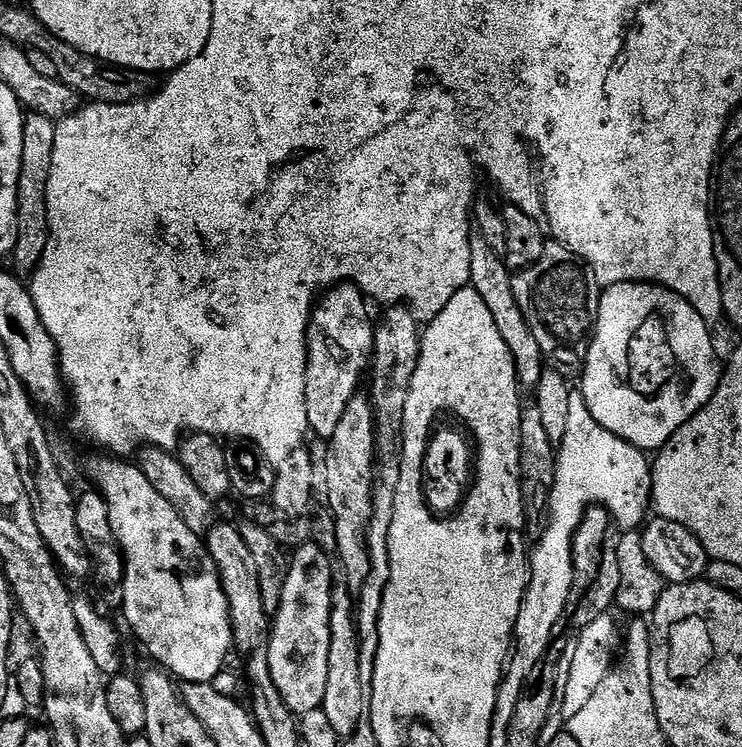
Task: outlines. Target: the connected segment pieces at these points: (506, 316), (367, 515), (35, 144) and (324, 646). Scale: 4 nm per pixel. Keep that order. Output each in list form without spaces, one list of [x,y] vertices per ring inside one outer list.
[[[473,235],[470,242],[470,286],[478,290],[482,302],[486,302],[490,315],[494,318],[494,326],[498,326],[498,334],[502,334],[502,342],[506,342],[514,358],[519,387],[532,390],[546,370],[546,361],[538,341],[530,332],[530,326],[526,326],[526,318],[522,318],[522,310],[518,310],[518,298],[514,298],[512,278],[513,273],[504,264],[504,257],[490,250],[481,236]]]
[[[358,394],[346,406],[346,414],[338,422],[334,434],[326,442],[328,448],[324,452],[324,468],[322,464],[322,488],[328,491],[328,508],[332,520],[335,521],[336,546],[338,564],[344,567],[343,583],[348,591],[358,594],[362,586],[366,586],[366,578],[370,572],[368,554],[368,523],[372,517],[372,485],[376,482],[376,419],[372,414],[372,402],[367,395]]]
[[[35,114],[25,115],[22,130],[22,166],[18,174],[18,242],[10,254],[15,271],[31,274],[36,271],[48,241],[48,183],[50,162],[54,162],[54,134],[57,121]]]
[[[316,542],[311,544],[304,544],[296,553],[291,554],[290,563],[287,565],[287,572],[285,574],[285,585],[282,587],[281,604],[278,606],[274,619],[270,624],[270,639],[268,641],[268,661],[270,662],[270,678],[274,682],[274,686],[278,690],[278,694],[282,694],[282,700],[286,702],[286,706],[297,717],[304,718],[307,712],[319,713],[324,706],[324,699],[326,698],[326,680],[329,673],[330,665],[330,646],[331,646],[331,608],[332,608],[332,592],[334,587],[334,580],[332,580],[332,564],[334,568],[334,560],[332,560],[327,551]]]

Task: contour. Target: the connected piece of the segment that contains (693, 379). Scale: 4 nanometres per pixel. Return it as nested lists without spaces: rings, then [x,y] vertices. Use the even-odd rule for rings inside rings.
[[[622,282],[621,284],[609,284],[601,292],[604,293],[601,296],[599,293],[598,303],[594,308],[594,327],[590,333],[590,339],[586,344],[586,355],[582,365],[584,381],[578,385],[578,391],[584,397],[590,414],[594,414],[594,422],[598,422],[598,426],[602,426],[610,434],[614,434],[618,438],[630,442],[634,447],[639,448],[641,452],[652,454],[663,448],[665,442],[686,421],[694,418],[694,414],[698,414],[698,410],[702,410],[702,406],[706,406],[706,402],[710,402],[710,398],[714,398],[714,394],[718,390],[722,375],[722,364],[721,361],[720,364],[716,361],[716,348],[712,345],[712,332],[708,329],[703,318],[700,317],[703,315],[699,309],[690,306],[690,302],[686,302],[681,296],[669,290],[669,288],[663,288],[661,284]]]

